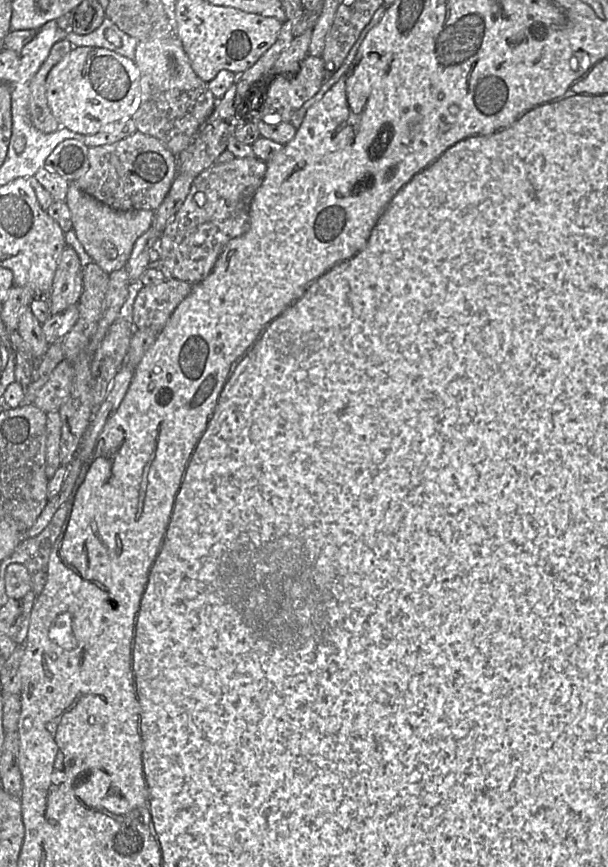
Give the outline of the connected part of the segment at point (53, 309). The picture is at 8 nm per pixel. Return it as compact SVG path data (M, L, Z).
M66 244L58 261L52 288L46 296L51 315L77 304L83 289L82 268L76 251Z

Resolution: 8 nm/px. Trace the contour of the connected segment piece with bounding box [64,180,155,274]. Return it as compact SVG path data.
M75 180L70 182L64 201L70 209L72 228L78 240L93 261L108 274L125 267L135 241L152 226L155 215L155 211L148 209L115 210L80 190Z

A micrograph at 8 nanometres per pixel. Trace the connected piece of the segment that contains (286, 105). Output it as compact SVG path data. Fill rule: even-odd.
M307 54L300 62L299 71L292 78L287 78L282 74L273 76L263 89L264 95L260 105L257 107L250 105L252 105L260 89L252 92L248 100L244 100L243 114L246 115L248 121L252 122L260 120L269 124L290 122L293 114L319 91L325 79L326 74L321 56Z

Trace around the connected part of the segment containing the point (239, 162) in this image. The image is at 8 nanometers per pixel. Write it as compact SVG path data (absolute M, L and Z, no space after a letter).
M256 157L234 158L225 163L215 161L194 178L183 205L158 240L160 259L173 278L203 281L226 244L250 229L250 206L266 169L266 162Z

